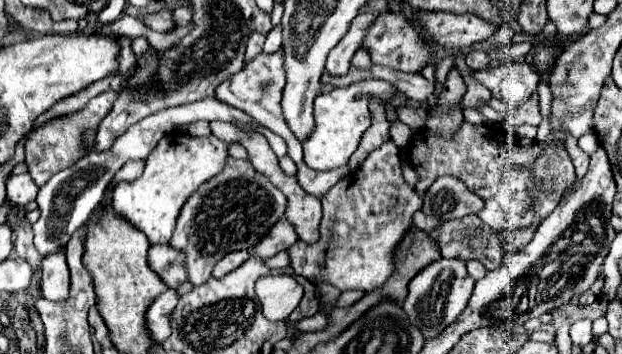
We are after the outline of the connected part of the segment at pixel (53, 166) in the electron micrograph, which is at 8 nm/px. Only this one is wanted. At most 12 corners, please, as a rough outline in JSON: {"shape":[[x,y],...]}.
{"shape":[[119,93],[91,99],[55,117],[25,143],[37,185],[89,153],[97,129]]}

